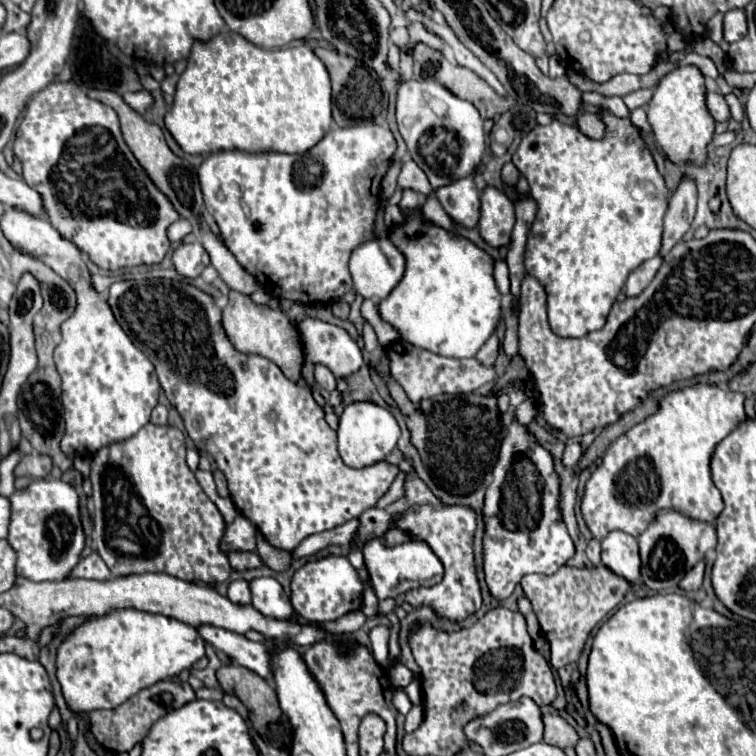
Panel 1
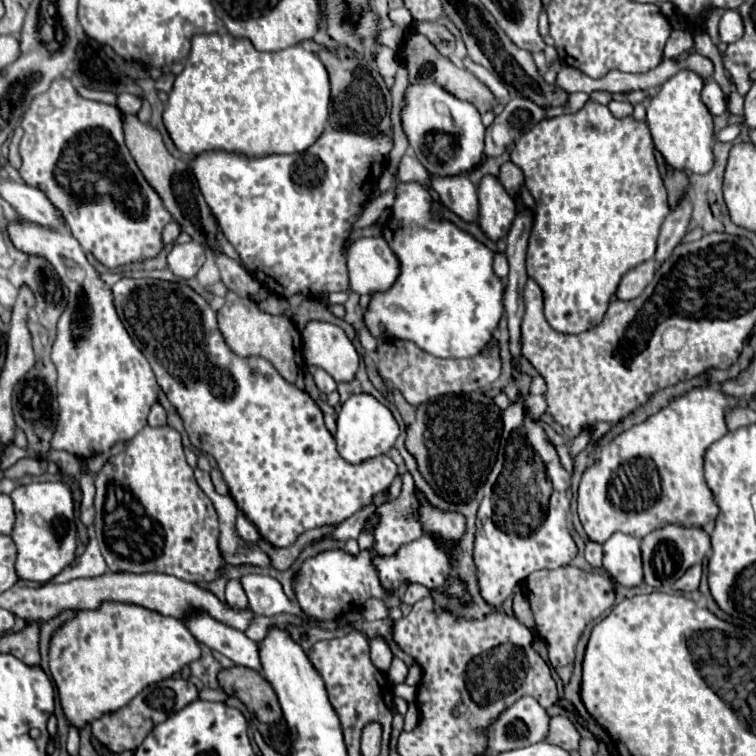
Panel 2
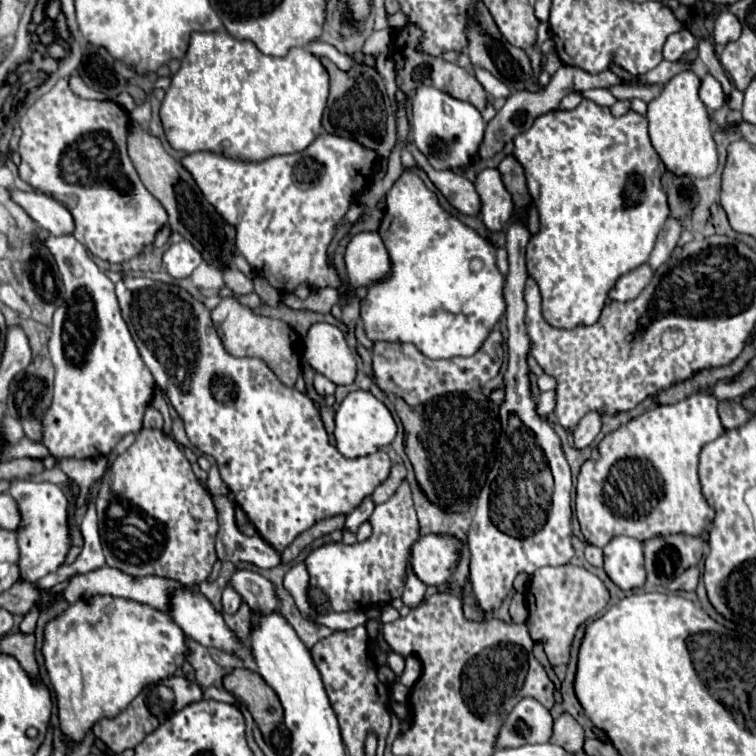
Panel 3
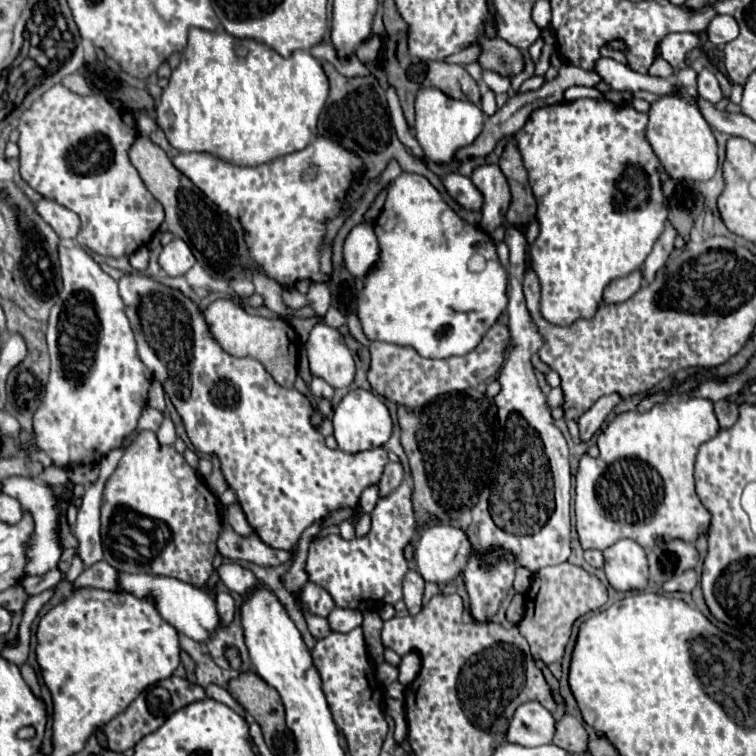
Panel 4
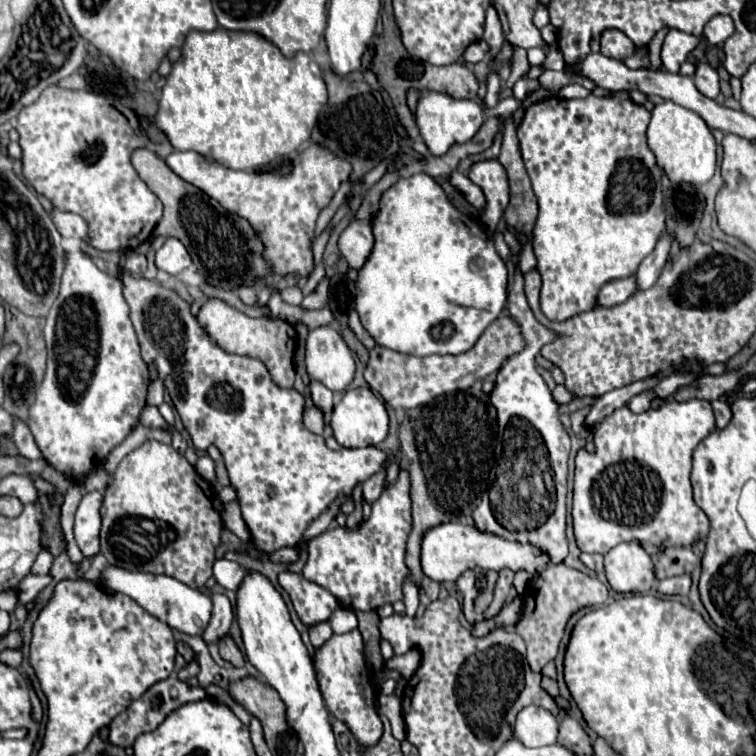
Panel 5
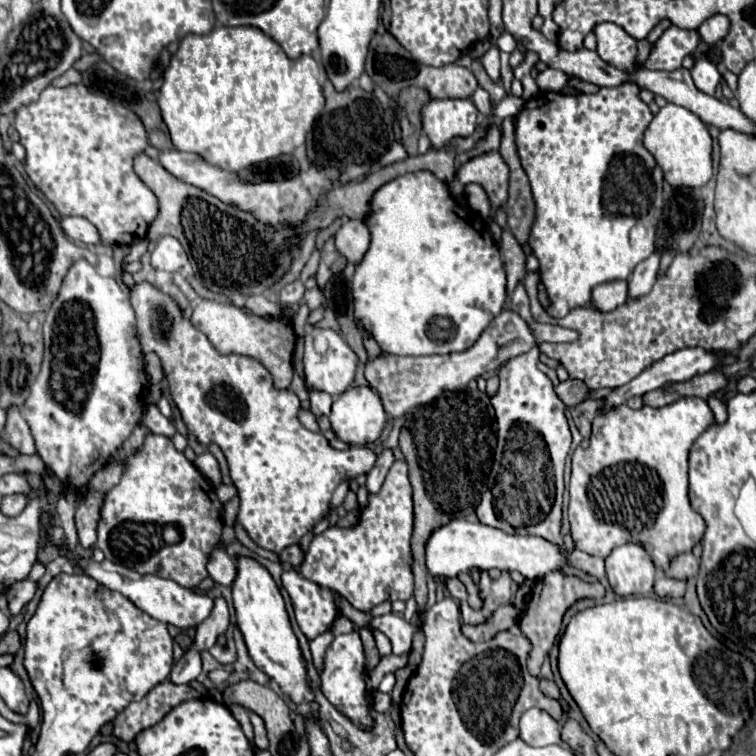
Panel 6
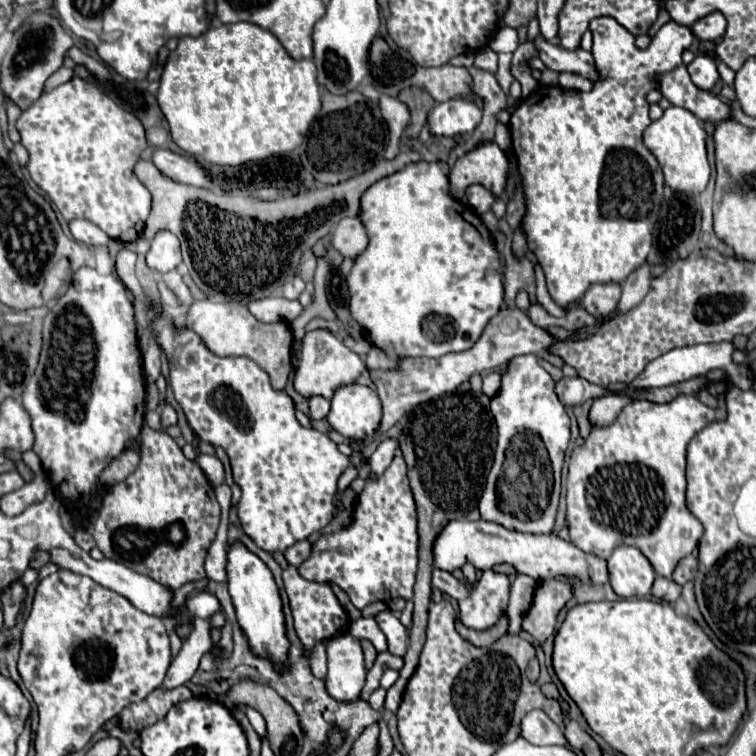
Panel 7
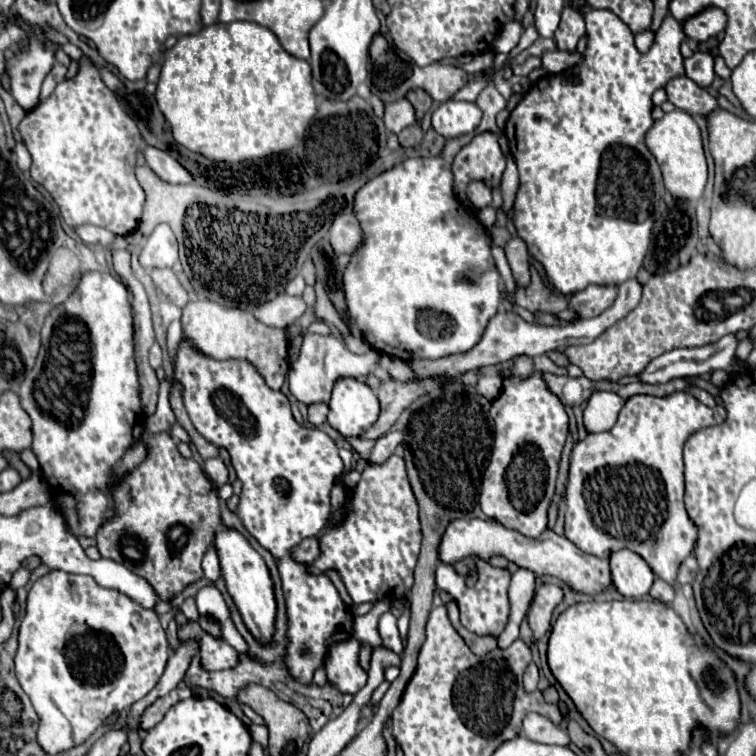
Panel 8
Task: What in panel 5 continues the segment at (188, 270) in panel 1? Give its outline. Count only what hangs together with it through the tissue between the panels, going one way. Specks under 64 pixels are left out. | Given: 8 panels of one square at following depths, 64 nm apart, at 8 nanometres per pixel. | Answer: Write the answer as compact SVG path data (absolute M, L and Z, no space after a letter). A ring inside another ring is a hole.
M168 238L166 244L156 252L156 266L172 276L180 274L190 264L192 264L192 258L188 256L188 250L176 238Z

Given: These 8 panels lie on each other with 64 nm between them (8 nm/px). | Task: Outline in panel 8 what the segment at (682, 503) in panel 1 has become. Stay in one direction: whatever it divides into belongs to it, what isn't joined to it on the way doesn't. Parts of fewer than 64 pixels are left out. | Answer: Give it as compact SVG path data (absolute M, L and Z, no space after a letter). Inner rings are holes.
M674 392L666 398L628 398L612 430L588 434L572 450L566 538L598 558L628 548L640 554L656 576L676 586L678 566L692 554L698 540L698 528L684 508L682 448L688 436L724 420L724 406L708 408L688 392Z

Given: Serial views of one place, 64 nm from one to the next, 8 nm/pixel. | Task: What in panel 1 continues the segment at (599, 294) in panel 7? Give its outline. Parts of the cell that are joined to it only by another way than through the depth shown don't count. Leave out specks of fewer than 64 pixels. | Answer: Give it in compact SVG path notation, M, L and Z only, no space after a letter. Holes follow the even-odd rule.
M660 254L650 258L650 260L646 260L644 264L640 264L626 280L626 296L638 296L652 282L652 278L656 276L660 264L662 264Z

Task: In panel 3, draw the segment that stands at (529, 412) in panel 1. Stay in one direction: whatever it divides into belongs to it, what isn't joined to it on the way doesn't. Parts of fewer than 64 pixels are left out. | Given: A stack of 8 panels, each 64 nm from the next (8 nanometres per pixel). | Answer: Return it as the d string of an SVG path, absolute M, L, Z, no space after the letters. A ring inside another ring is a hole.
M554 392L538 394L536 396L536 412L540 412L540 416L546 416L552 410L554 410Z

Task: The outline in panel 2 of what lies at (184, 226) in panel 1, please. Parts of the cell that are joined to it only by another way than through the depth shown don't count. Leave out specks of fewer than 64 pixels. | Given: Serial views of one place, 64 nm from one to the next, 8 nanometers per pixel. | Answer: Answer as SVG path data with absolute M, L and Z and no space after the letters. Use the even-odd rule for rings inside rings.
M170 222L166 228L164 228L164 232L162 232L162 240L164 240L164 244L172 244L178 236L182 234L182 228L180 228L180 224L176 224L176 222Z

